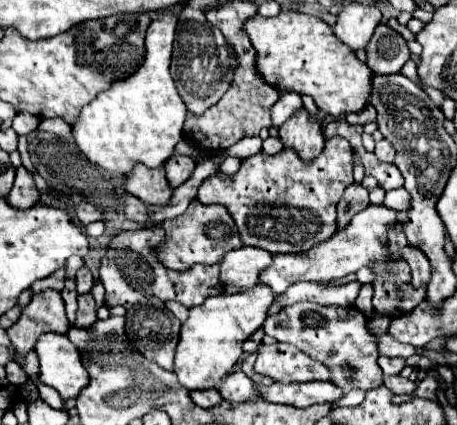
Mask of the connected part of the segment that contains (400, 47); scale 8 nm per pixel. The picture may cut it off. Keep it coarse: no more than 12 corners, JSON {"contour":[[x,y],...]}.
{"contour":[[380,24],[366,46],[374,74],[398,74],[410,60],[406,40]]}

